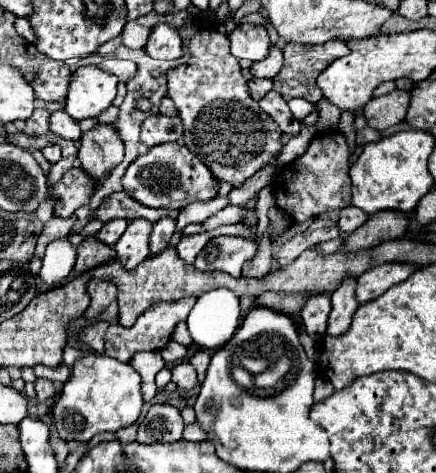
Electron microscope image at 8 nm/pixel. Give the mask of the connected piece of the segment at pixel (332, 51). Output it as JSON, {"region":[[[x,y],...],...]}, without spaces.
{"region":[[[332,39],[324,45],[298,45],[298,43],[286,43],[284,47],[284,67],[282,71],[274,77],[274,89],[288,101],[294,97],[304,97],[306,101],[318,103],[322,99],[322,93],[316,85],[316,77],[320,75],[320,71],[324,67],[328,67],[332,61],[348,55],[350,49],[346,45],[346,41],[340,39]]]}

